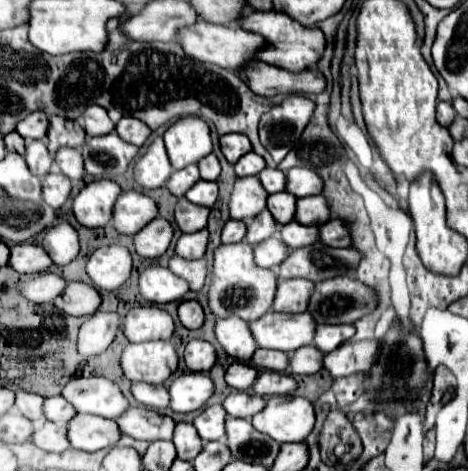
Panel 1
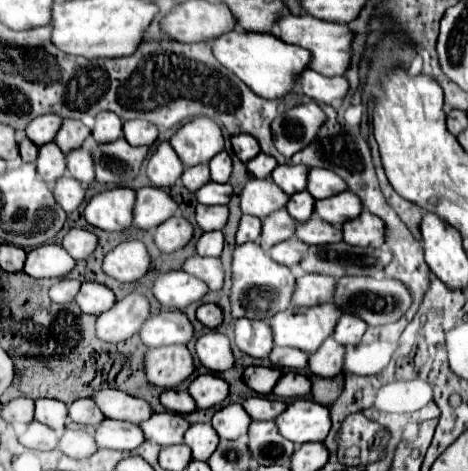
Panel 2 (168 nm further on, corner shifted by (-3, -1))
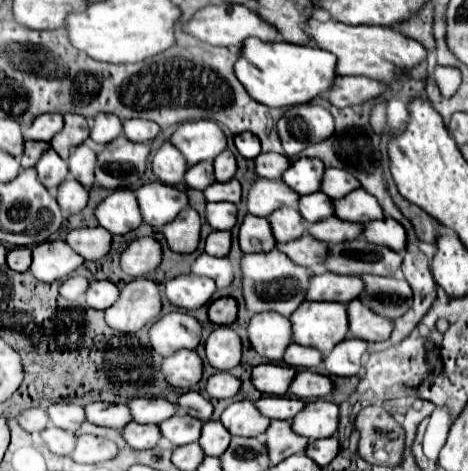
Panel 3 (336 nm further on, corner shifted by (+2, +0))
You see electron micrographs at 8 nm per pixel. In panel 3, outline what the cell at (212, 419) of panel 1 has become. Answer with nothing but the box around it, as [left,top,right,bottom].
[220,401,270,437]

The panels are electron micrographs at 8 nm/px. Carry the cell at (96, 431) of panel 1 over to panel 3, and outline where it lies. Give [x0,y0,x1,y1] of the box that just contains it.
[120,421,160,449]

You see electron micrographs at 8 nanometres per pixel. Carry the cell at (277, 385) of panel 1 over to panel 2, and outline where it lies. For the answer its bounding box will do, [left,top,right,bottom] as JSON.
[273,370,311,398]

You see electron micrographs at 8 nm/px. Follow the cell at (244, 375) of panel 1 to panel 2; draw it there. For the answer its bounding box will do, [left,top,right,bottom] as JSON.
[243,366,283,396]

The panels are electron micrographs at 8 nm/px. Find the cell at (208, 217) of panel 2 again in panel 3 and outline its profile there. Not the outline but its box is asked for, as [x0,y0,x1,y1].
[206,203,236,229]

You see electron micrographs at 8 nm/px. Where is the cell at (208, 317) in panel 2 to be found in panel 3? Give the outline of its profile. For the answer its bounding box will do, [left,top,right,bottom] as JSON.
[208,297,236,325]

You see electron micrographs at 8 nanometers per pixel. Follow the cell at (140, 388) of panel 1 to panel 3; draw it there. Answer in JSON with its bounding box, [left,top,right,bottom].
[178,391,212,421]

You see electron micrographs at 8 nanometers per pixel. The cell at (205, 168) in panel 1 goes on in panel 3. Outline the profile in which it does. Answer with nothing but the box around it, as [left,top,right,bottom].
[214,149,236,181]

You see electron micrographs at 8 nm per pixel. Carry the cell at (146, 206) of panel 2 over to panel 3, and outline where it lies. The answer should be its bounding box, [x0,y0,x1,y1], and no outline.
[136,183,188,229]

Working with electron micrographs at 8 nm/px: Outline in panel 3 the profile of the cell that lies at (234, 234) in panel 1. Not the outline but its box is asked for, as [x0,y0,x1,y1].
[238,215,276,253]

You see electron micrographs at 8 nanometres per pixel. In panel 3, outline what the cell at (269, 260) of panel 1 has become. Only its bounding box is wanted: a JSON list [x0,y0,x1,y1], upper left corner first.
[276,235,326,267]

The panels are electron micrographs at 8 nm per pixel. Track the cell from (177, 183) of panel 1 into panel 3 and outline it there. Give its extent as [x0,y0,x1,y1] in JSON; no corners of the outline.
[184,161,214,189]

